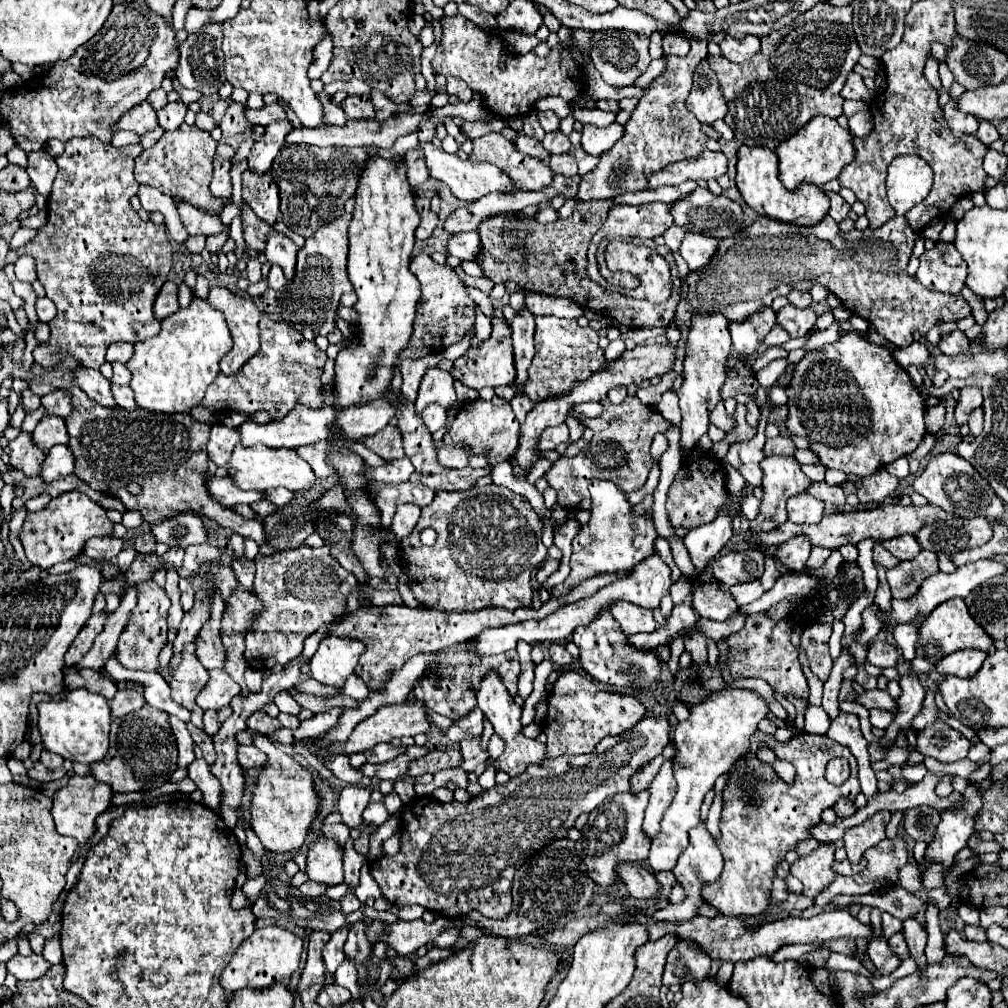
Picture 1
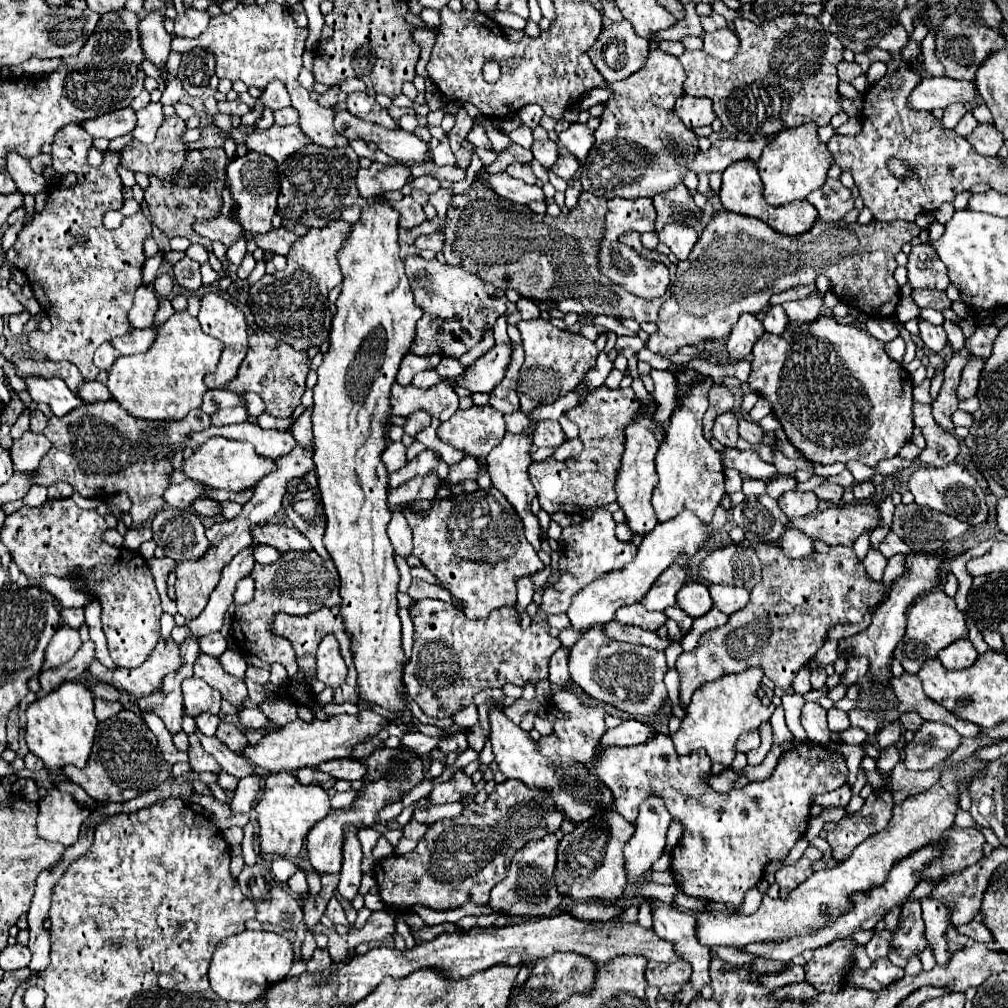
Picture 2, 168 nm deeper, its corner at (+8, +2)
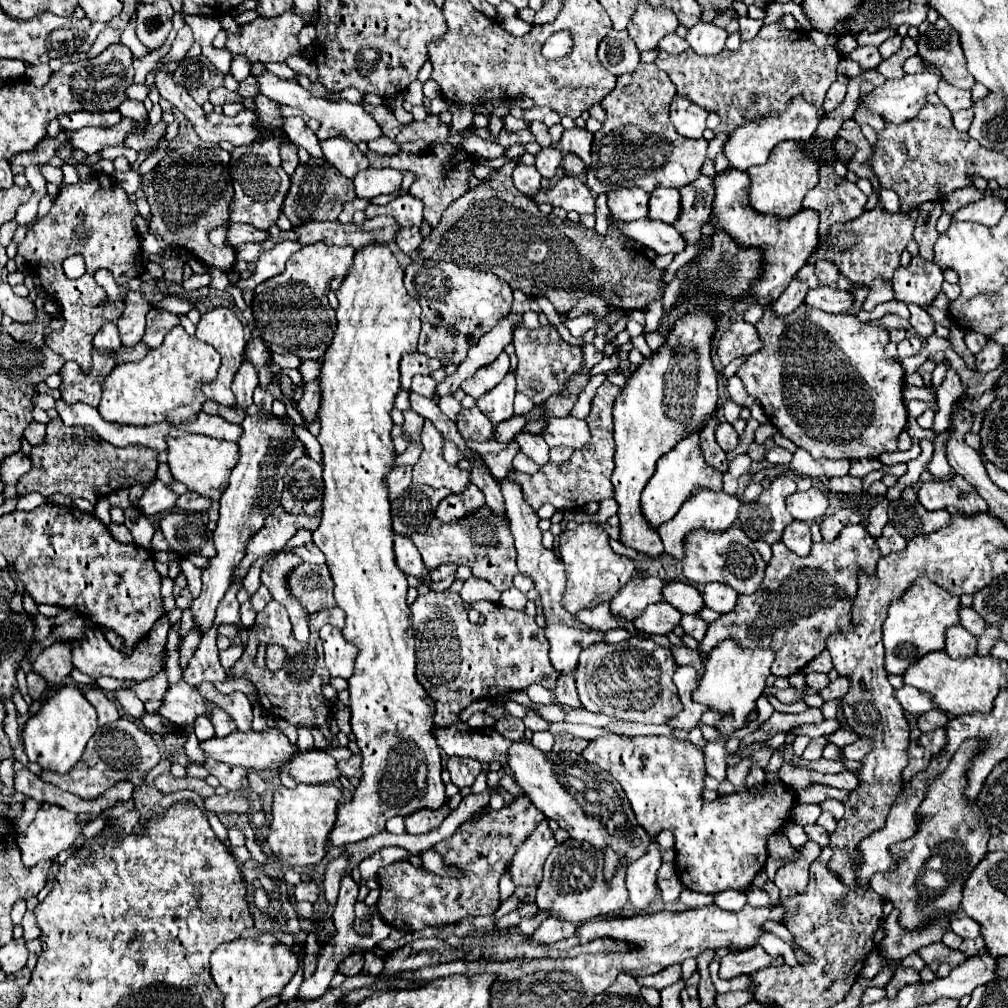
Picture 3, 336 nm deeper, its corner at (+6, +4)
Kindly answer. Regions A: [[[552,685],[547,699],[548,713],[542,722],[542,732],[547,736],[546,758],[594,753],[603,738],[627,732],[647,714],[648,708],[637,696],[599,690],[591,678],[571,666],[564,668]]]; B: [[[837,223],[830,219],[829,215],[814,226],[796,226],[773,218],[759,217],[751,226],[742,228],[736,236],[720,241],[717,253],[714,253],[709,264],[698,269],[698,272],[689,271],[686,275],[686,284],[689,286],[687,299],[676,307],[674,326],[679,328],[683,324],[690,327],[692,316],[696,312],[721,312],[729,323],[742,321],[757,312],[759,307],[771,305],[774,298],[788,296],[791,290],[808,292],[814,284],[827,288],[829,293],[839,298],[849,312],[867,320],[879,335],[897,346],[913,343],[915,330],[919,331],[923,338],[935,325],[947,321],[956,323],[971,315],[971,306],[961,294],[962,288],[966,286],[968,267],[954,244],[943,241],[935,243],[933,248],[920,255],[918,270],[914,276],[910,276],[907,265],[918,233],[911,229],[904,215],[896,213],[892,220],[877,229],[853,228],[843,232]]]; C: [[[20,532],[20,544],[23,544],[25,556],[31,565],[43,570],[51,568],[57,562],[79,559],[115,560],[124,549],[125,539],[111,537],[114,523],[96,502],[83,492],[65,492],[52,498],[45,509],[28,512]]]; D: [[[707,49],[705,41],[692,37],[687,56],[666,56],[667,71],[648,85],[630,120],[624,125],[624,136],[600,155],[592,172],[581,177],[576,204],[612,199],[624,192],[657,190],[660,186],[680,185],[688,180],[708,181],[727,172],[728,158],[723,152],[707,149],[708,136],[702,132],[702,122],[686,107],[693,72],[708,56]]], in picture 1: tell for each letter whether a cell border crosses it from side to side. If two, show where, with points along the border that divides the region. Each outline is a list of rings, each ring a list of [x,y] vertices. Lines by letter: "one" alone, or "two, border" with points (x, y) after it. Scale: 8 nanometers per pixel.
A: one
B: two, border (914, 276), (922, 285), (929, 289), (942, 293), (960, 293)
C: two, border (109, 536), (91, 536), (84, 544), (81, 552), (82, 555)
D: two, border (706, 149), (691, 157), (670, 162), (659, 170), (653, 171), (647, 177), (648, 189)

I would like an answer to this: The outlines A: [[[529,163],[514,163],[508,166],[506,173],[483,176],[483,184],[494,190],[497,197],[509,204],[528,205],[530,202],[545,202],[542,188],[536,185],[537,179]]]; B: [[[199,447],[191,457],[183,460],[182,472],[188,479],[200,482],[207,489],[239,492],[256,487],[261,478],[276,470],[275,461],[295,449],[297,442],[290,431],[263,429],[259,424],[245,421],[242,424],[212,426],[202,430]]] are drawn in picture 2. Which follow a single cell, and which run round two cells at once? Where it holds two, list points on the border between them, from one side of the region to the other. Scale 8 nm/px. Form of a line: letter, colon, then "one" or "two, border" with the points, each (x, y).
A: two, border (505, 173), (526, 183), (535, 184)
B: two, border (204, 443), (211, 436), (247, 441), (260, 455), (269, 457), (274, 461)

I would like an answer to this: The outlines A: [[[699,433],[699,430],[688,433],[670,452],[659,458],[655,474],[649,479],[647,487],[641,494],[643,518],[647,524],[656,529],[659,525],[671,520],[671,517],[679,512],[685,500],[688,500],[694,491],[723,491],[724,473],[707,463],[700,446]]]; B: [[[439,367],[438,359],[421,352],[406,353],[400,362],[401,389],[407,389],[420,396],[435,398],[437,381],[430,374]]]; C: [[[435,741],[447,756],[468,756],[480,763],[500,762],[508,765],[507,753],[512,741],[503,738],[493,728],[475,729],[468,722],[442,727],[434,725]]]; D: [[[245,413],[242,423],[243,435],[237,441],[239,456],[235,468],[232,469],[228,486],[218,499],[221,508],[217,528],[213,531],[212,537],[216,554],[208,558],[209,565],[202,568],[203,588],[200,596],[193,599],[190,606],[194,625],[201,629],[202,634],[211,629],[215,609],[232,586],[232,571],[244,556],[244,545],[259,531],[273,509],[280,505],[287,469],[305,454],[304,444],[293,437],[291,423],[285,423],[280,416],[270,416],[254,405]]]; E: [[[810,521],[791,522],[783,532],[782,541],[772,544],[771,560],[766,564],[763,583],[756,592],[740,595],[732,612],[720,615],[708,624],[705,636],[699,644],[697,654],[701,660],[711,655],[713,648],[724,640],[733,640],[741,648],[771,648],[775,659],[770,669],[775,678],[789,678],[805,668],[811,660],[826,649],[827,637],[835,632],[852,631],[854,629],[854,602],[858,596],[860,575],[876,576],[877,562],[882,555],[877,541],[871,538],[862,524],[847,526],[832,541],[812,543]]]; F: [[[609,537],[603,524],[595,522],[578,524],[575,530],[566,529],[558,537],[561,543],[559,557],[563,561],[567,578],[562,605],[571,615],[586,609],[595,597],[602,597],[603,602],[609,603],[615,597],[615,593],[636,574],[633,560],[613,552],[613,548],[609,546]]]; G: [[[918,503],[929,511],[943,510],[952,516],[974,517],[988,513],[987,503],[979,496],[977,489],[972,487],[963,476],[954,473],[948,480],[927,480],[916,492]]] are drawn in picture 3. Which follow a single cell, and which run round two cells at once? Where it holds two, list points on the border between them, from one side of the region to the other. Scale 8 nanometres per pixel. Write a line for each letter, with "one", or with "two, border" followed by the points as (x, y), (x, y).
A: one
B: two, border (429, 375), (418, 373), (411, 380), (410, 389)
C: one
D: one
E: two, border (781, 542), (796, 555), (802, 556), (808, 552), (812, 543)
F: one
G: one

